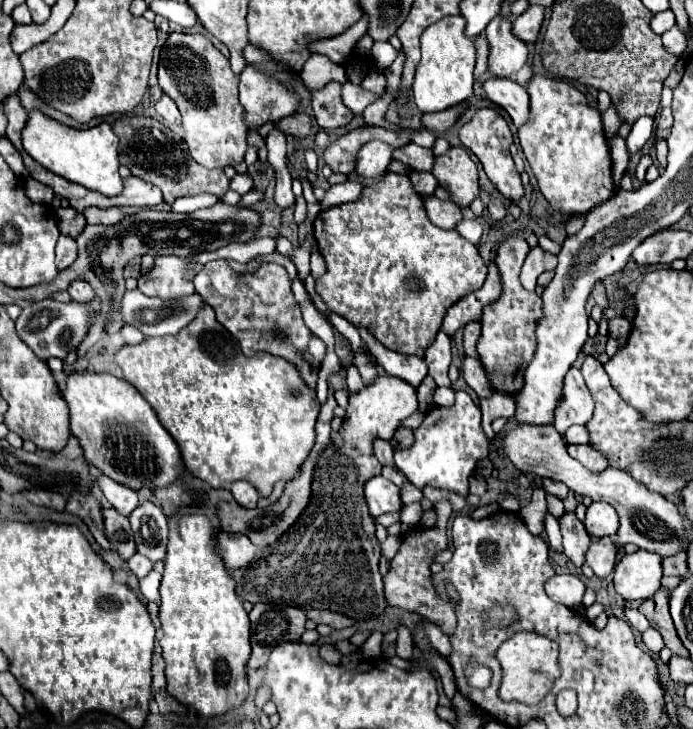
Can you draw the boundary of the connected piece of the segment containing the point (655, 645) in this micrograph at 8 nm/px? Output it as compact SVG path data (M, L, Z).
M649 628L649 630L643 632L643 642L645 642L645 646L647 646L653 654L659 654L659 652L663 650L663 646L665 646L661 634L659 634L655 628Z

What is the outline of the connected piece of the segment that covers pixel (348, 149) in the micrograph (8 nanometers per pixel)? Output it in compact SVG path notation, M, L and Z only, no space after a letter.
M363 126L363 128L351 130L351 132L339 136L335 142L331 142L323 152L323 162L333 172L349 174L355 168L355 156L363 144L367 144L371 140L381 140L381 142L389 142L393 148L399 148L399 146L411 144L413 134L415 134L415 130L391 132L385 128L377 128L377 126Z

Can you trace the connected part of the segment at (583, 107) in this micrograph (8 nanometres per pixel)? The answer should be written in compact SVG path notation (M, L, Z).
M533 76L527 92L531 96L531 116L519 128L521 148L539 182L543 196L561 214L585 214L593 206L613 196L611 154L603 134L601 114L587 104L583 92L569 82L547 76Z

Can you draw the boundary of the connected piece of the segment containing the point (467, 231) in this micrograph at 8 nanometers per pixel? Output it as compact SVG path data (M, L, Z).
M461 220L461 222L455 226L455 230L457 230L463 238L471 240L475 246L479 244L479 238L481 238L481 232L483 232L483 228L481 228L481 224L479 224L477 220Z

